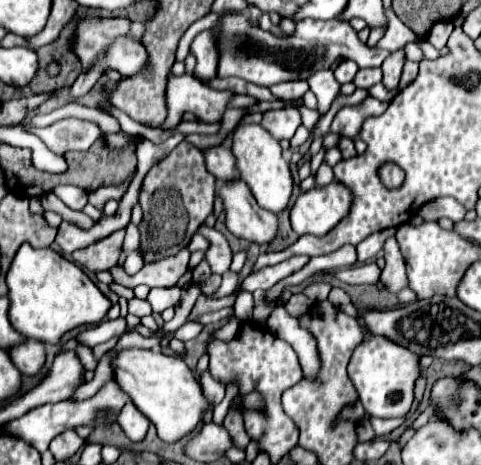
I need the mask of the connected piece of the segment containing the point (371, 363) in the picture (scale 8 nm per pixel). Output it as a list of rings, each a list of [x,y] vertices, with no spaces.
[[[369,333],[369,337],[365,337],[365,341],[353,351],[347,372],[359,391],[359,401],[363,403],[365,413],[369,417],[391,419],[391,417],[405,417],[407,411],[411,409],[415,381],[421,375],[421,365],[419,355],[415,355],[413,351],[385,337],[375,337]]]

